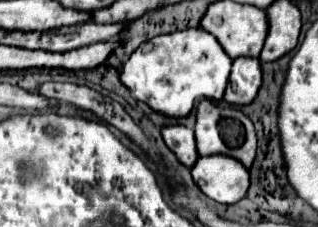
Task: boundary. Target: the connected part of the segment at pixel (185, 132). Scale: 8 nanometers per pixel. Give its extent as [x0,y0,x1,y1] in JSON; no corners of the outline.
[161,125,199,167]

